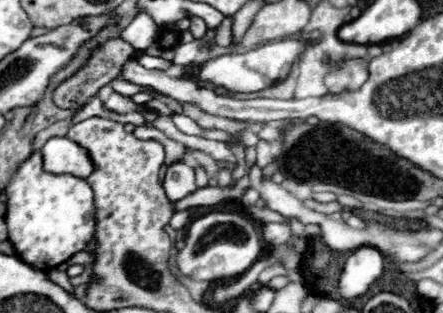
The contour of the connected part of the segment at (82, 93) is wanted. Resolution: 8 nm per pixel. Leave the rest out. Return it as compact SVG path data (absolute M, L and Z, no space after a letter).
M119 37L101 43L101 45L91 53L91 57L87 59L87 63L85 63L73 77L65 79L65 81L53 91L53 101L55 101L55 105L59 105L61 109L73 109L73 111L81 109L91 97L97 95L97 91L99 91L105 83L109 83L109 81L113 81L115 77L119 77L119 65L123 65L123 61L127 61L127 57L137 57L137 55L139 55L139 51L135 51L127 41L123 41L123 39L119 39Z

